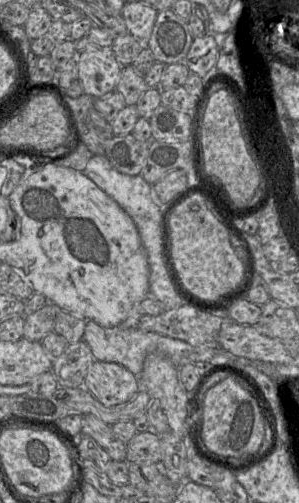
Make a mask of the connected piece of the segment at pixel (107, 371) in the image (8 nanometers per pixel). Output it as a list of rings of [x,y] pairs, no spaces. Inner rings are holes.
[[[94,361],[83,386],[103,405],[113,407],[129,401],[140,389],[140,378],[117,363]]]

